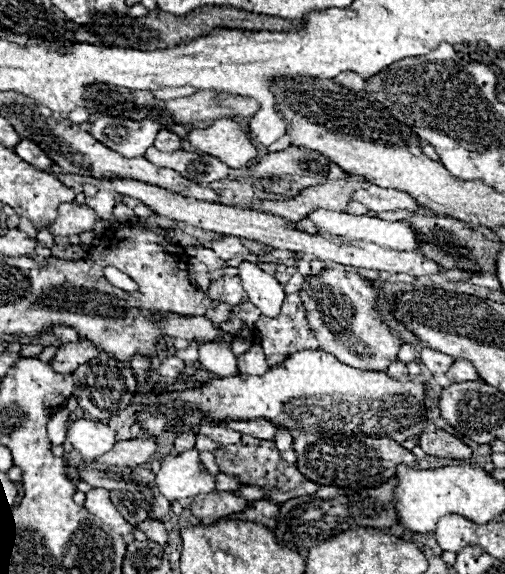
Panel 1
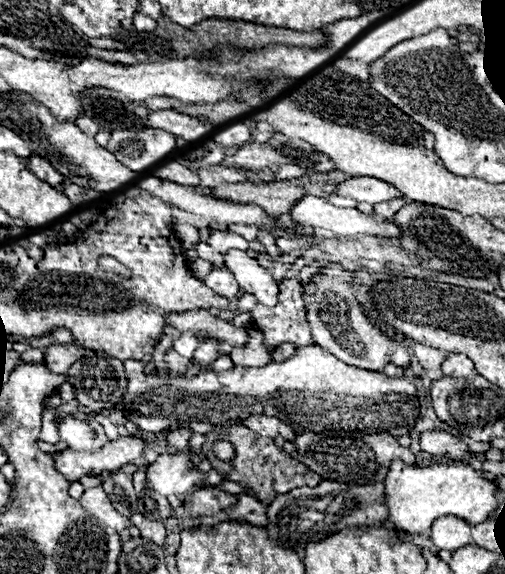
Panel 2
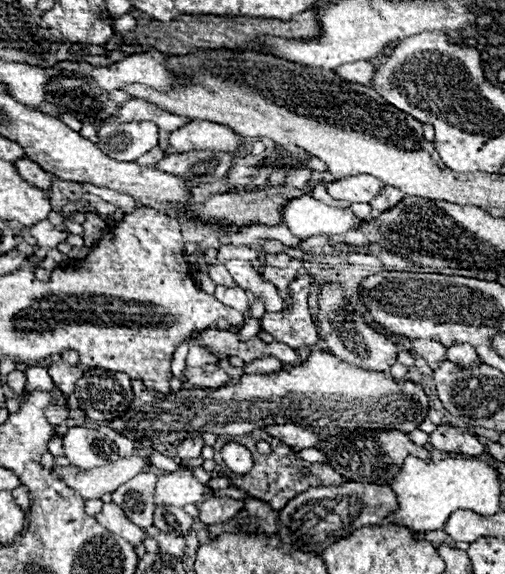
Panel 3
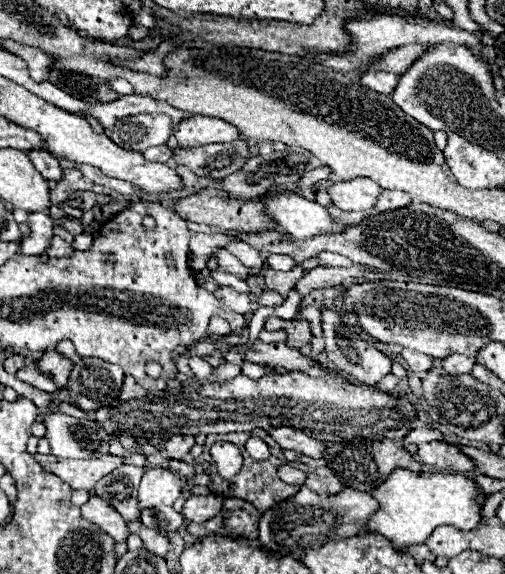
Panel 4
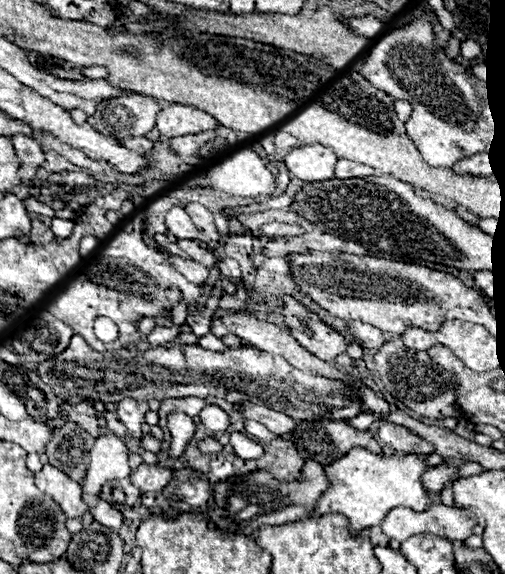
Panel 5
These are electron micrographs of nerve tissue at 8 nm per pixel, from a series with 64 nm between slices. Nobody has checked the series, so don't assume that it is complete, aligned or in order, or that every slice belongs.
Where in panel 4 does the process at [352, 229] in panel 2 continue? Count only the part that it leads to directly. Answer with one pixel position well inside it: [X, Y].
[304, 219]

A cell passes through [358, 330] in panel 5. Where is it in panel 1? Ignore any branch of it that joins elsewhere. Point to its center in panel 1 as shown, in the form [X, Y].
[436, 361]

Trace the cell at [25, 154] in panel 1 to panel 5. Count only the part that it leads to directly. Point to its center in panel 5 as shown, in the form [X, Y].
[30, 154]

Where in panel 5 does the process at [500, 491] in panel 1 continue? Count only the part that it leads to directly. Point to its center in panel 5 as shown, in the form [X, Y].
[364, 487]

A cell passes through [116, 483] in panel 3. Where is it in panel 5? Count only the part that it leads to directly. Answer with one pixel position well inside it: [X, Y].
[31, 436]

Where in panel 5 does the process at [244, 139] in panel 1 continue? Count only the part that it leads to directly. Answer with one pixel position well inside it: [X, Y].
[175, 121]

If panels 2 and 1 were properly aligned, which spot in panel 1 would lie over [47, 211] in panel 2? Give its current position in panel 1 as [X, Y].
[39, 197]

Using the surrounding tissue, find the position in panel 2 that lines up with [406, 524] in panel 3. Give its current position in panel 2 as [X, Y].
[389, 529]

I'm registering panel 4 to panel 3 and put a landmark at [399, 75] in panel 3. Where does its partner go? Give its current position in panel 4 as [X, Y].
[412, 84]

